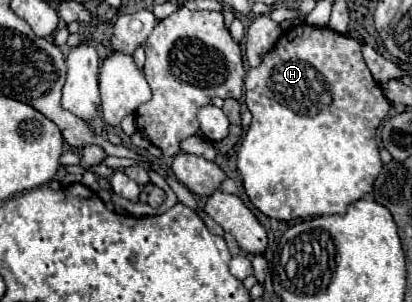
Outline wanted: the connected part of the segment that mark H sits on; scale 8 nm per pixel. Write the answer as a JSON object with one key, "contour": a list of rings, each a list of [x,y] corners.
{"contour":[[[306,22],[298,26],[290,26],[286,32],[280,34],[274,48],[262,58],[262,64],[258,68],[250,68],[244,78],[246,88],[246,106],[252,112],[252,122],[248,126],[248,132],[238,148],[238,172],[244,182],[244,190],[262,214],[274,220],[294,220],[294,218],[310,218],[310,216],[324,216],[324,214],[344,214],[346,208],[364,198],[372,192],[372,184],[376,176],[382,170],[382,162],[378,156],[378,142],[376,142],[376,130],[382,124],[382,120],[390,112],[390,100],[384,96],[382,86],[372,78],[364,58],[362,58],[362,44],[350,36],[344,36],[340,32],[334,32],[328,26],[310,26]]]}

